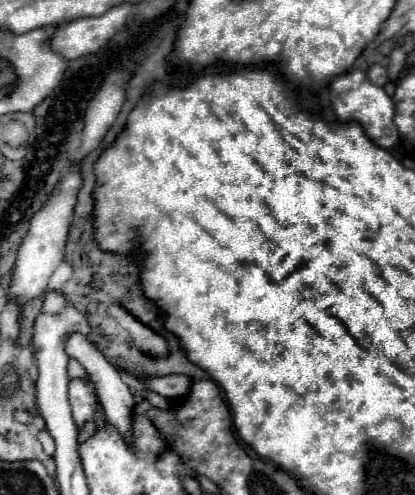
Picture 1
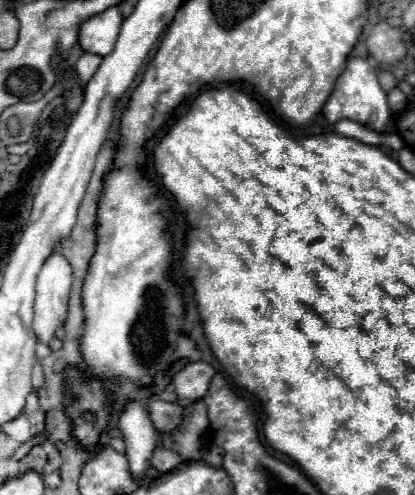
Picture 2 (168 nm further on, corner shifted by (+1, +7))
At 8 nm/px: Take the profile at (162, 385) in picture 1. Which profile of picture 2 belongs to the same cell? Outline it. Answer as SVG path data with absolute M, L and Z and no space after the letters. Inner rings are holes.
M207 362L187 364L173 378L173 386L175 386L175 392L177 392L179 400L183 400L183 404L189 404L189 402L195 402L195 400L203 398L209 390L209 382L211 382L213 376L215 376L215 370Z

